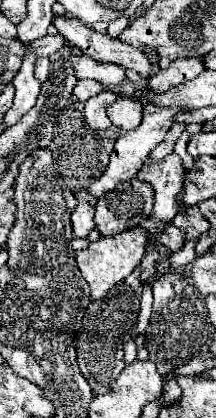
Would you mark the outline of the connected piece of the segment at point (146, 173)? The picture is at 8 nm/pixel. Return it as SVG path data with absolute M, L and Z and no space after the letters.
M171 152L163 160L145 164L137 172L137 178L141 182L147 182L155 192L155 204L153 204L151 218L159 220L163 224L171 224L179 210L177 198L183 188L181 158L175 152Z

